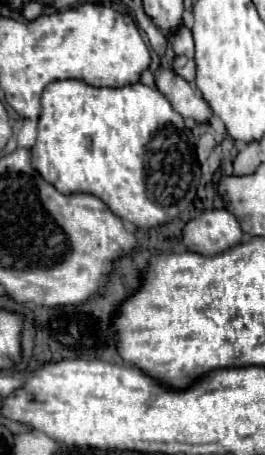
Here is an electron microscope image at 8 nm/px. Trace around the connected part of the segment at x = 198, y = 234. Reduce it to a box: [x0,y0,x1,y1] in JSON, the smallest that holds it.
[184,209,242,255]

